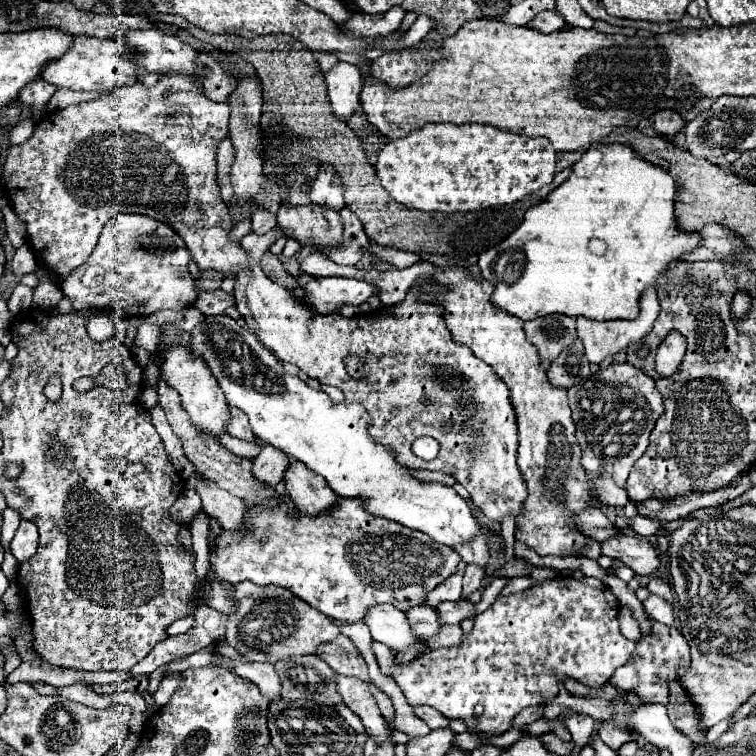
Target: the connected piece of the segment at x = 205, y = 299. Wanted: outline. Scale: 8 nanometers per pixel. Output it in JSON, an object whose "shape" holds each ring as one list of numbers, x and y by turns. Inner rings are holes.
{"shape":[[210,290,210,292,200,292,194,300,194,306,206,314,206,316,212,316,212,314,224,314,226,308,234,306,234,296,232,294,226,294,222,290]]}

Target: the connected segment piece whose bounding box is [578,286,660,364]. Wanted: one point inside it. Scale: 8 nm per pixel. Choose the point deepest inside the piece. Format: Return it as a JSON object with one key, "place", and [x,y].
{"place":[601,339]}

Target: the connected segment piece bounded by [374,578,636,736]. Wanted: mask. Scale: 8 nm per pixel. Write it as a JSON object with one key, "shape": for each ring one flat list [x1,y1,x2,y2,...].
{"shape":[[554,578,520,594,498,596,486,612,474,618,474,628,470,634,462,636,460,646,438,650,428,648,414,660,400,666,394,664,390,648,374,642,382,674,396,680,410,706,432,706,446,718,464,720,466,726,470,726,468,732,486,736,504,734,524,708,546,704,550,698,558,696,560,684,566,678,600,688,610,680,616,668,626,664,634,648,636,644,620,632,616,596,610,590,606,594,606,586,598,578]]}

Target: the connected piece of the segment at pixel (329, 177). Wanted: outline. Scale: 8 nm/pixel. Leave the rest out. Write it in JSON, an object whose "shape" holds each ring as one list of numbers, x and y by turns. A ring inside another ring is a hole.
{"shape":[[324,162,318,170,318,176,312,184,310,198,316,204,328,204,332,210,340,212,346,202,344,202,344,190,342,190,342,180,338,178,334,166,330,162]]}

